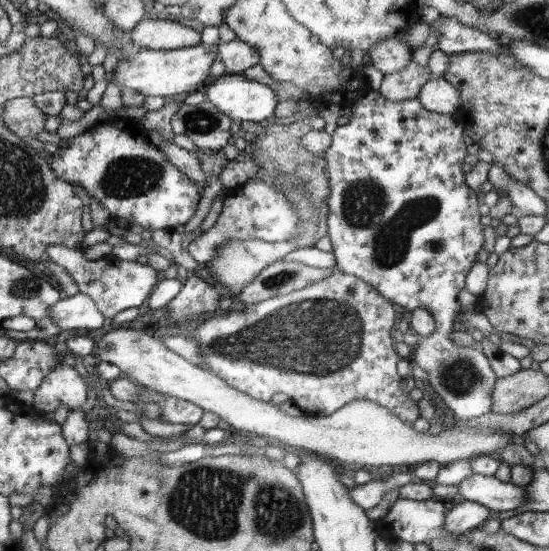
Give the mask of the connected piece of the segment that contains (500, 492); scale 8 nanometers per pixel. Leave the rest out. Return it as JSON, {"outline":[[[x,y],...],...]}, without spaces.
{"outline":[[[473,474],[457,484],[457,500],[474,501],[490,507],[493,513],[524,506],[528,502],[526,491],[511,482],[503,482],[495,476]]]}

